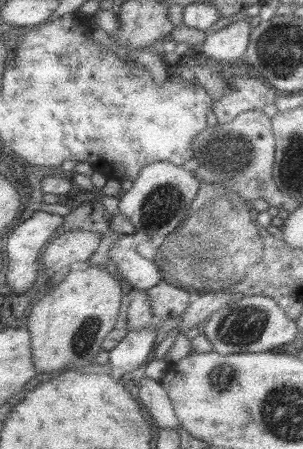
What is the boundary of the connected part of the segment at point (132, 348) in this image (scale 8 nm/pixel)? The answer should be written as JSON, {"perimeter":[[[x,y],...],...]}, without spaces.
{"perimeter":[[[148,327],[143,330],[131,330],[108,351],[108,366],[111,368],[121,368],[125,374],[133,372],[141,366],[155,340],[156,327]]]}

